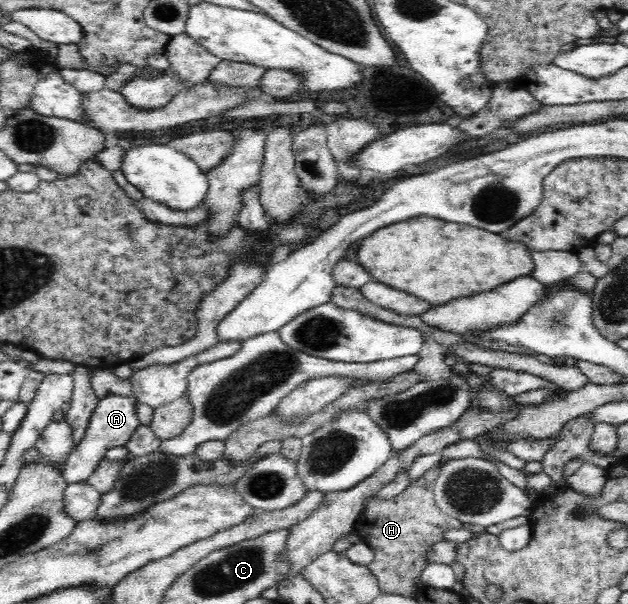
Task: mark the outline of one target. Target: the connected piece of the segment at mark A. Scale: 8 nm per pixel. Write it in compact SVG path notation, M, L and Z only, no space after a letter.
M111 395L99 400L91 419L85 437L79 441L71 453L66 457L62 469L62 476L67 483L81 483L87 481L95 468L105 461L105 453L111 447L124 446L140 425L137 417L138 400L133 395Z

